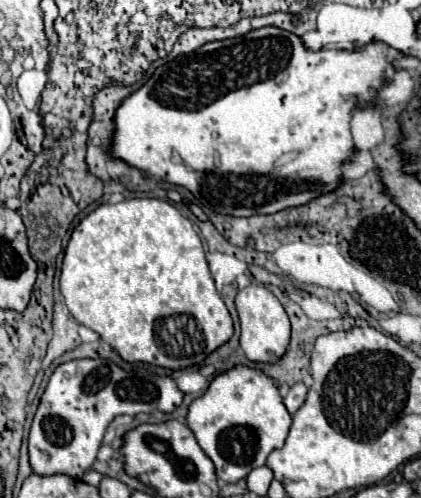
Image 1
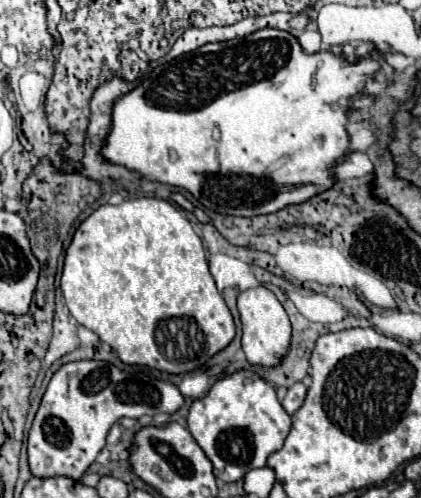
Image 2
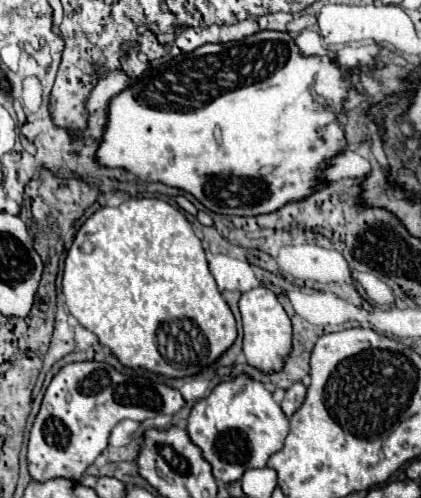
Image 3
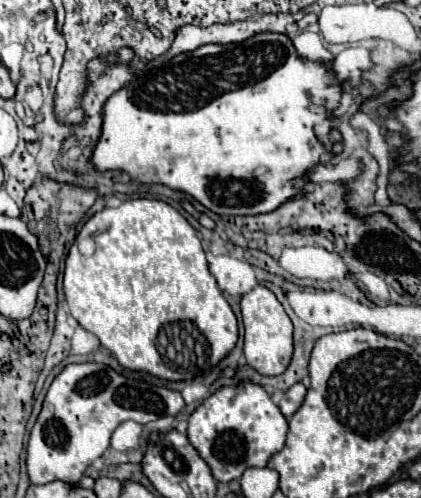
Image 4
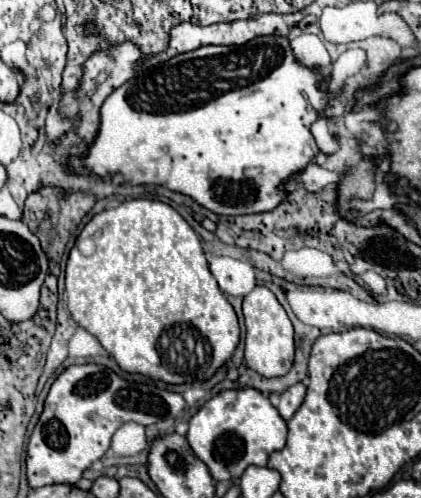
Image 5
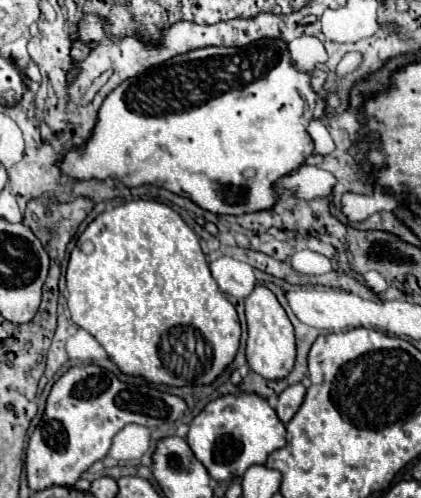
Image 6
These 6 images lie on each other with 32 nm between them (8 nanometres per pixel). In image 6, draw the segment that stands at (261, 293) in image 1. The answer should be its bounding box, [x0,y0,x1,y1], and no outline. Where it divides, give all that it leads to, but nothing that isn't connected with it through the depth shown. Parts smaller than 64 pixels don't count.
[246,286,296,380]

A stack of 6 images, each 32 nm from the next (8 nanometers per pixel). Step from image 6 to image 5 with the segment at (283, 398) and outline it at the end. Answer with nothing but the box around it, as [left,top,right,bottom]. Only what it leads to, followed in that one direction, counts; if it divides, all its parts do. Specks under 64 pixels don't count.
[278,384,306,420]

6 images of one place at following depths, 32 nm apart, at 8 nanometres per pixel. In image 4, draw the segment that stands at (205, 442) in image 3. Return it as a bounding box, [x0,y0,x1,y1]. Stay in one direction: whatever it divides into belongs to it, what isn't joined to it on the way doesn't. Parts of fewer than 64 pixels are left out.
[186,382,288,482]

